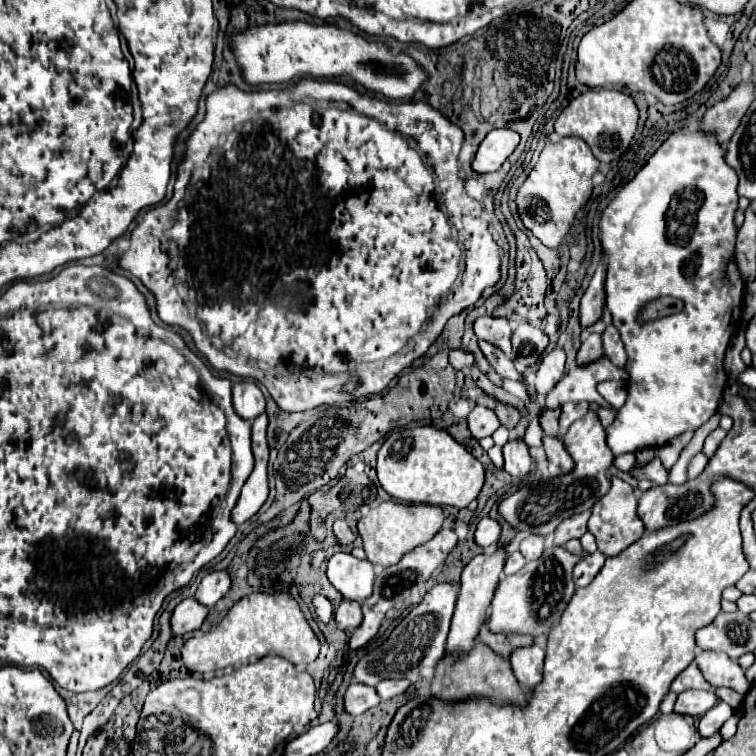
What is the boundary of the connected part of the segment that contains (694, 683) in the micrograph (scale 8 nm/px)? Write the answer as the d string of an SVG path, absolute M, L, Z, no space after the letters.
M691 662L671 684L671 690L673 692L685 692L685 690L691 690L691 688L701 688L701 690L711 690L711 684L703 678L703 674L699 672L697 664Z

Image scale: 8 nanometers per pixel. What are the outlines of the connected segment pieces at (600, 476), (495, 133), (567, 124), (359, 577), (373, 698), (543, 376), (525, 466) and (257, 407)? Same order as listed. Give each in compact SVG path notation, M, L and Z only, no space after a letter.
M587 412L579 422L571 424L567 434L563 436L563 444L575 462L575 468L571 470L571 474L561 474L557 478L551 478L547 482L547 486L539 484L535 488L535 482L523 484L515 494L511 494L503 502L499 502L499 514L505 518L505 522L509 522L517 532L527 530L527 534L531 534L527 538L523 538L521 546L519 546L519 552L523 554L523 558L527 562L537 560L543 554L544 536L553 534L555 528L565 518L593 508L593 504L603 494L607 494L607 490L611 486L607 470L613 464L615 456L611 454L611 448L605 442L605 428L597 420L595 412Z
M497 128L491 130L485 140L479 144L479 150L471 162L471 168L477 174L487 174L487 172L497 172L501 164L511 156L515 146L519 144L519 134L507 128Z
M593 88L577 96L555 120L555 132L559 136L579 136L583 138L593 156L601 162L611 162L619 158L627 148L637 130L637 106L631 96L613 89Z
M339 552L327 562L327 578L345 600L363 602L373 592L375 574L369 560L359 560L353 554Z
M349 684L345 696L343 696L343 706L345 712L349 712L351 716L359 716L363 712L367 712L369 708L379 704L379 696L375 692L375 688L371 686L363 686L363 684Z
M555 346L545 358L541 360L541 366L537 370L535 388L541 396L545 396L565 374L565 350L563 346Z
M511 436L509 442L503 446L503 458L505 458L503 470L515 478L527 476L533 466L533 458L529 454L527 444L517 436Z
M237 382L233 386L233 408L241 418L253 420L265 412L265 396L255 382Z

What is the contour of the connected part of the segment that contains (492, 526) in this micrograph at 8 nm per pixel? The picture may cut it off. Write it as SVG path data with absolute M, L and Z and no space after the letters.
M483 518L483 520L477 524L475 542L477 542L481 548L493 548L493 546L497 544L499 536L501 536L501 526L497 524L497 520Z

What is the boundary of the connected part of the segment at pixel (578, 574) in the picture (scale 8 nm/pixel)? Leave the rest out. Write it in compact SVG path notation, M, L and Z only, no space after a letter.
M595 552L595 554L587 556L585 560L581 560L579 566L575 566L575 570L573 570L575 584L577 586L587 586L597 576L597 572L603 568L603 564L605 564L605 556L599 554L599 552Z

